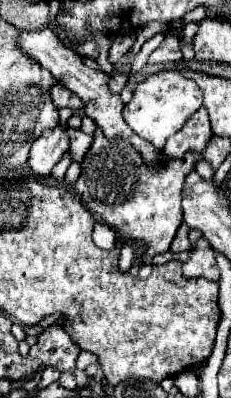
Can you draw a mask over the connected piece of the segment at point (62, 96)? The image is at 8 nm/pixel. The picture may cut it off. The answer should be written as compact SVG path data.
M54 85L52 87L52 101L54 101L54 105L60 109L60 107L74 107L74 109L78 109L78 107L82 107L82 103L76 103L74 99L76 99L76 95L70 91L70 89L66 89L64 85Z

